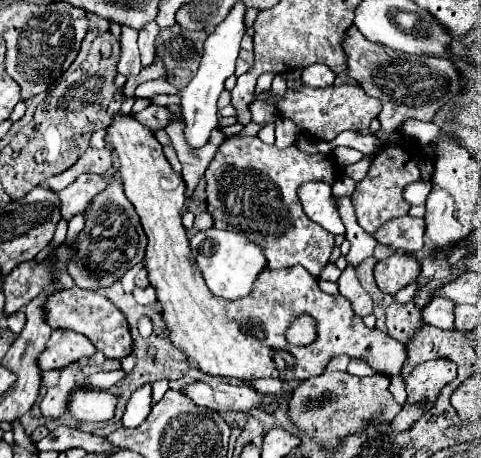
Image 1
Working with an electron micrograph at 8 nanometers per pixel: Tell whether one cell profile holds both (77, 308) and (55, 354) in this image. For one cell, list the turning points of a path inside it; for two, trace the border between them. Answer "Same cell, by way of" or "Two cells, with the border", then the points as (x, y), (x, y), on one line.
Two cells, with the border (53, 329), (62, 328), (85, 335), (92, 341), (97, 350)

